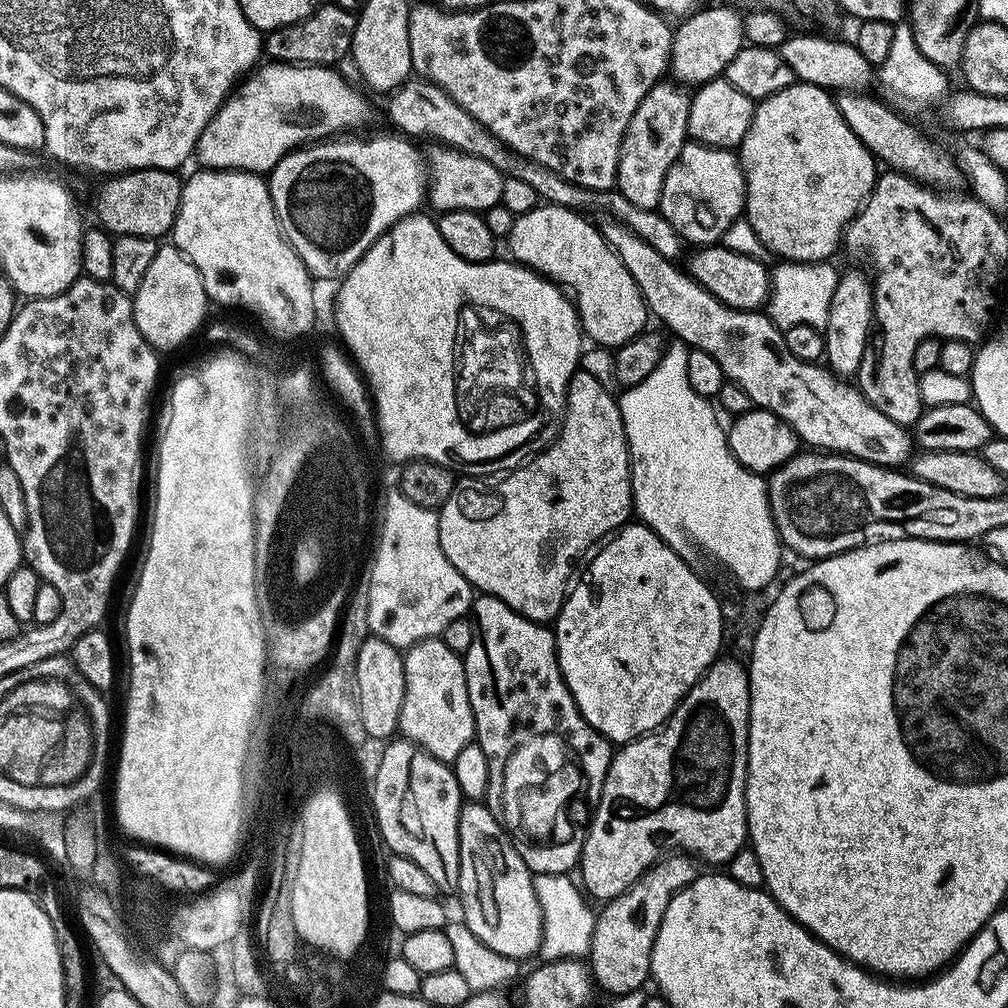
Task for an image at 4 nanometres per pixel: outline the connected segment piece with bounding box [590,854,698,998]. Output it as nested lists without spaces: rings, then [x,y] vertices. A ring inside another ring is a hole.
[[[687,854],[665,855],[657,860],[647,872],[642,873],[625,892],[618,894],[601,907],[604,909],[601,912],[599,910],[595,917],[590,949],[590,971],[595,983],[599,987],[601,984],[609,992],[609,997],[625,996],[634,990],[644,988],[649,983],[652,971],[652,947],[656,941],[662,918],[666,914],[666,906],[670,906],[672,897],[682,891],[685,886],[694,883],[698,875],[696,867],[698,867],[697,861]]]

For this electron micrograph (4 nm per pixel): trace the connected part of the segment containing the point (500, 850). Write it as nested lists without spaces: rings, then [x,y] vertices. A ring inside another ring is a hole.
[[[482,802],[463,805],[459,816],[459,882],[458,897],[462,902],[463,921],[472,934],[494,952],[517,960],[539,951],[543,940],[544,918],[541,914],[539,891],[534,874],[508,835],[503,823]]]

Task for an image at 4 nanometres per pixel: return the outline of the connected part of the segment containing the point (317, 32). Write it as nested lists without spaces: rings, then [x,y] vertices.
[[[334,2],[321,3],[306,18],[281,28],[271,29],[263,37],[262,48],[269,61],[277,64],[323,64],[339,65],[339,60],[349,55],[356,29],[356,16],[342,10]]]

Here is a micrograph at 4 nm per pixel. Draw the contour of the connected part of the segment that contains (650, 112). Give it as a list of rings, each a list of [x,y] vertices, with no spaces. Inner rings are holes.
[[[664,78],[648,91],[642,102],[638,102],[638,110],[634,110],[630,126],[626,126],[626,138],[622,142],[622,154],[616,175],[616,188],[634,206],[659,209],[662,182],[666,182],[670,166],[674,166],[678,154],[682,154],[684,145],[690,140],[688,123],[691,101],[687,87]]]

